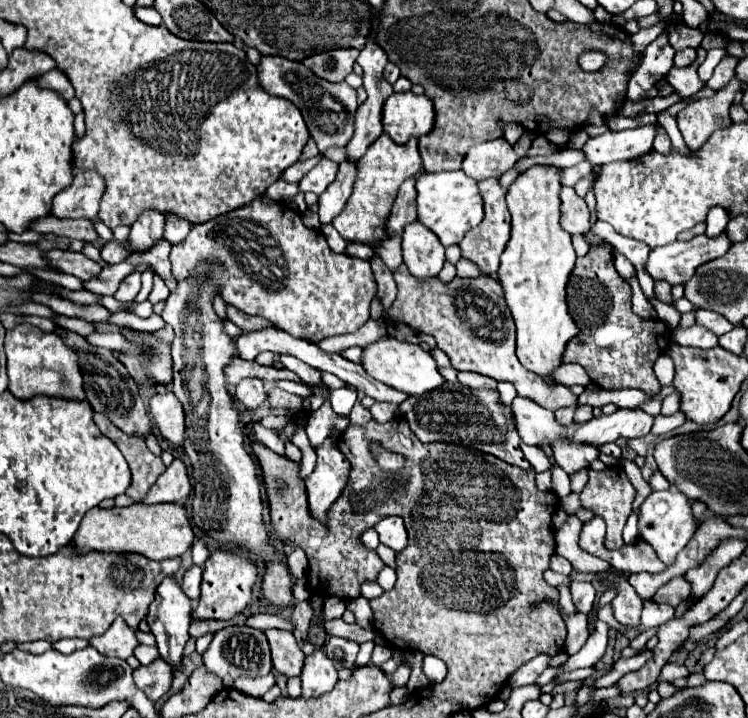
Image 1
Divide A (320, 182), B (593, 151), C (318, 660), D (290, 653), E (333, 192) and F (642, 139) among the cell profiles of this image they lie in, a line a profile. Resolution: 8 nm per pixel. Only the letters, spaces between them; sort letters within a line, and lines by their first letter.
A
B F
C
D
E

